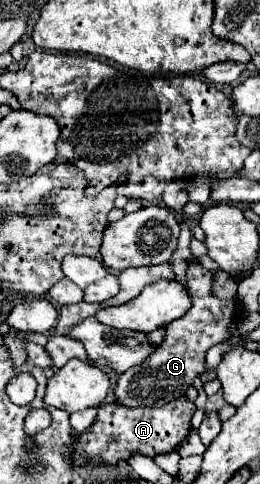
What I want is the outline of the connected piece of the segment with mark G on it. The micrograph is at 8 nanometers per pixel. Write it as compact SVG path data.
M191 263L187 267L187 287L193 297L193 305L187 311L187 315L175 319L167 327L167 335L159 349L147 359L147 363L133 367L131 371L125 371L117 383L115 395L117 401L131 407L161 407L163 403L169 403L171 399L177 399L179 395L185 395L187 387L193 383L197 375L203 373L205 361L199 361L205 357L207 349L225 341L229 337L227 325L237 317L237 301L221 301L211 295L211 271L205 269L201 263Z

